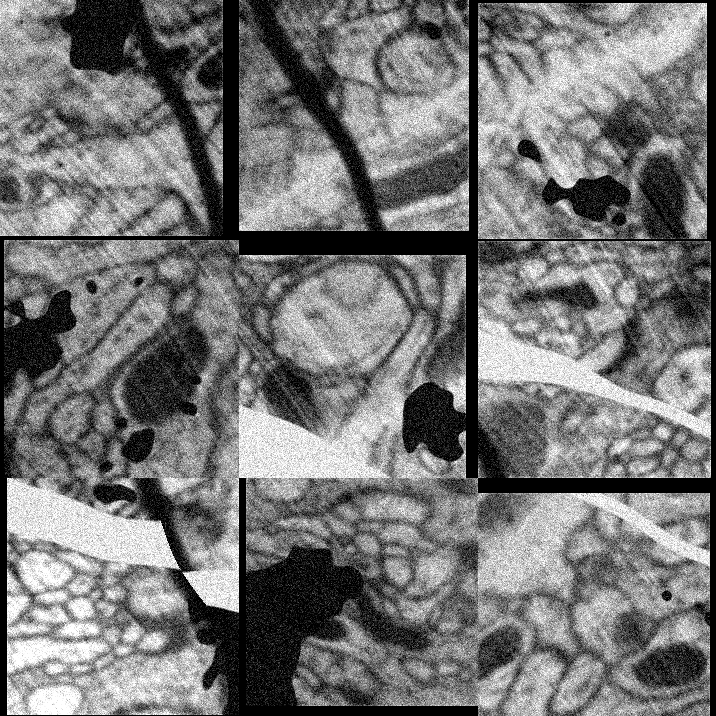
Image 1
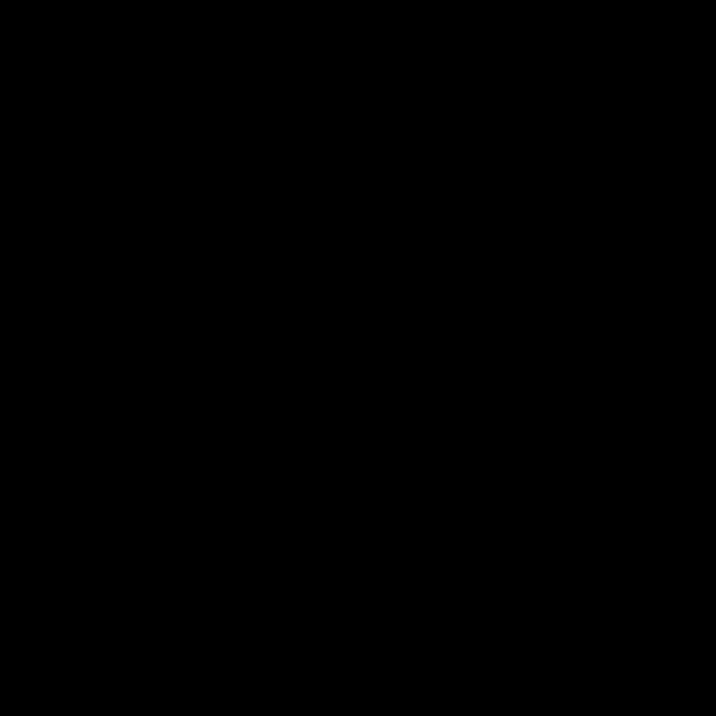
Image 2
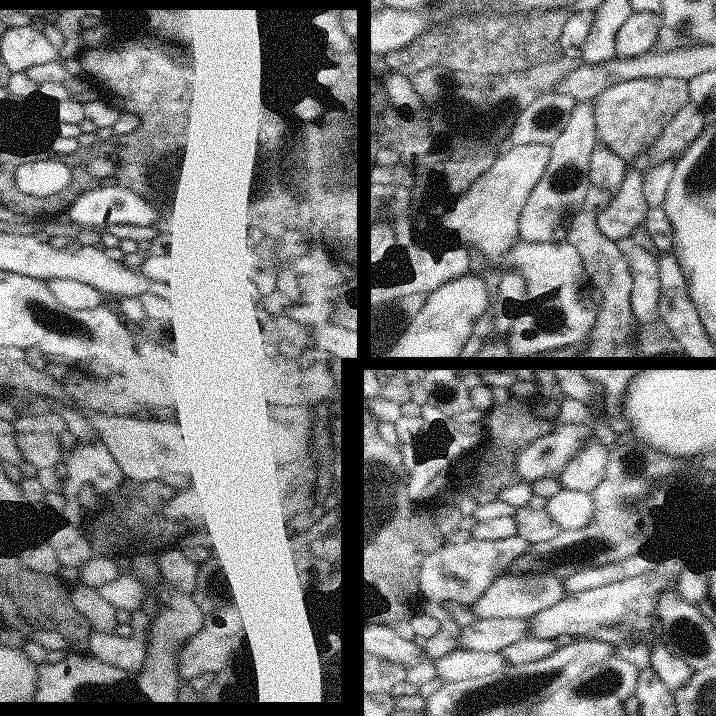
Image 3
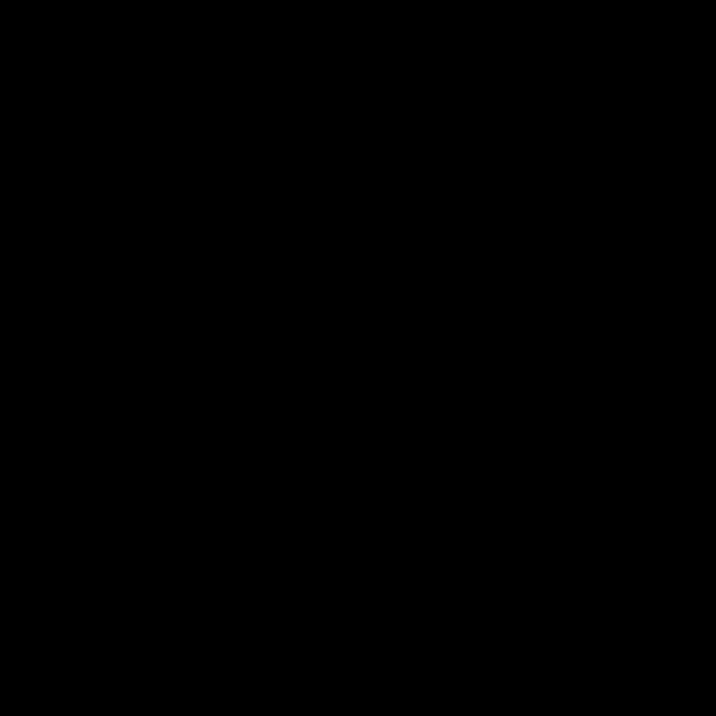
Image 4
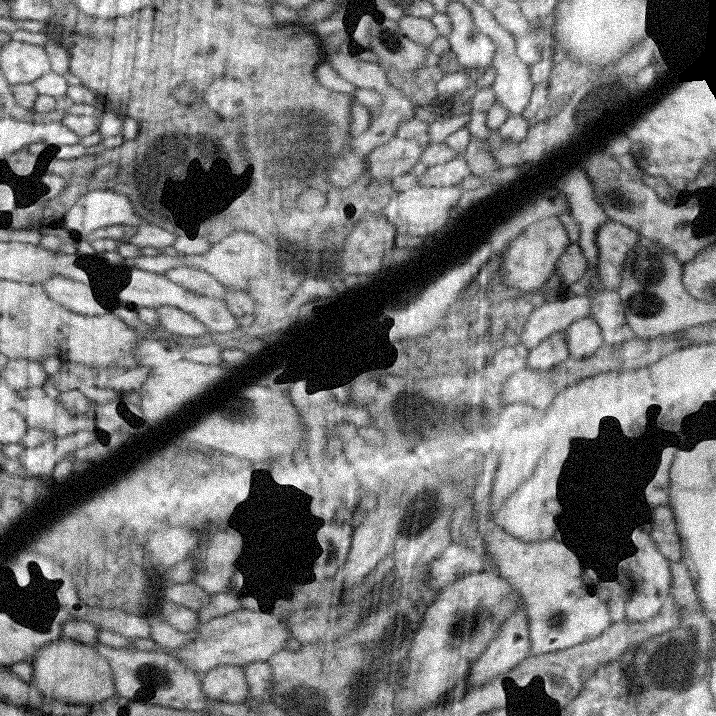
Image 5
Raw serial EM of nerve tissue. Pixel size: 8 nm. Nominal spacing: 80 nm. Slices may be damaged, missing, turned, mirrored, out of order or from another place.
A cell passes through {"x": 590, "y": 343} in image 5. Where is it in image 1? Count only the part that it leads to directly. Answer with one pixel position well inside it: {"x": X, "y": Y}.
{"x": 586, "y": 677}

